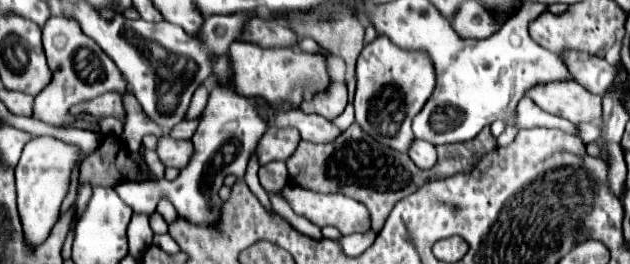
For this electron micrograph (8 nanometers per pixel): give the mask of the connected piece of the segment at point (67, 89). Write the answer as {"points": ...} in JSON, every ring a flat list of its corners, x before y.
{"points":[[51,16,51,20,43,28,43,48,47,54,47,62,51,68,51,82,35,96,35,116,47,124,59,126,65,122,75,120,75,116,69,116,67,110,73,104,91,100,95,96,101,96,103,92,119,92,123,94,127,88,127,82,123,80,123,74,115,66,115,62,95,44,89,36,83,36,79,24,75,20,67,20,65,16]]}

